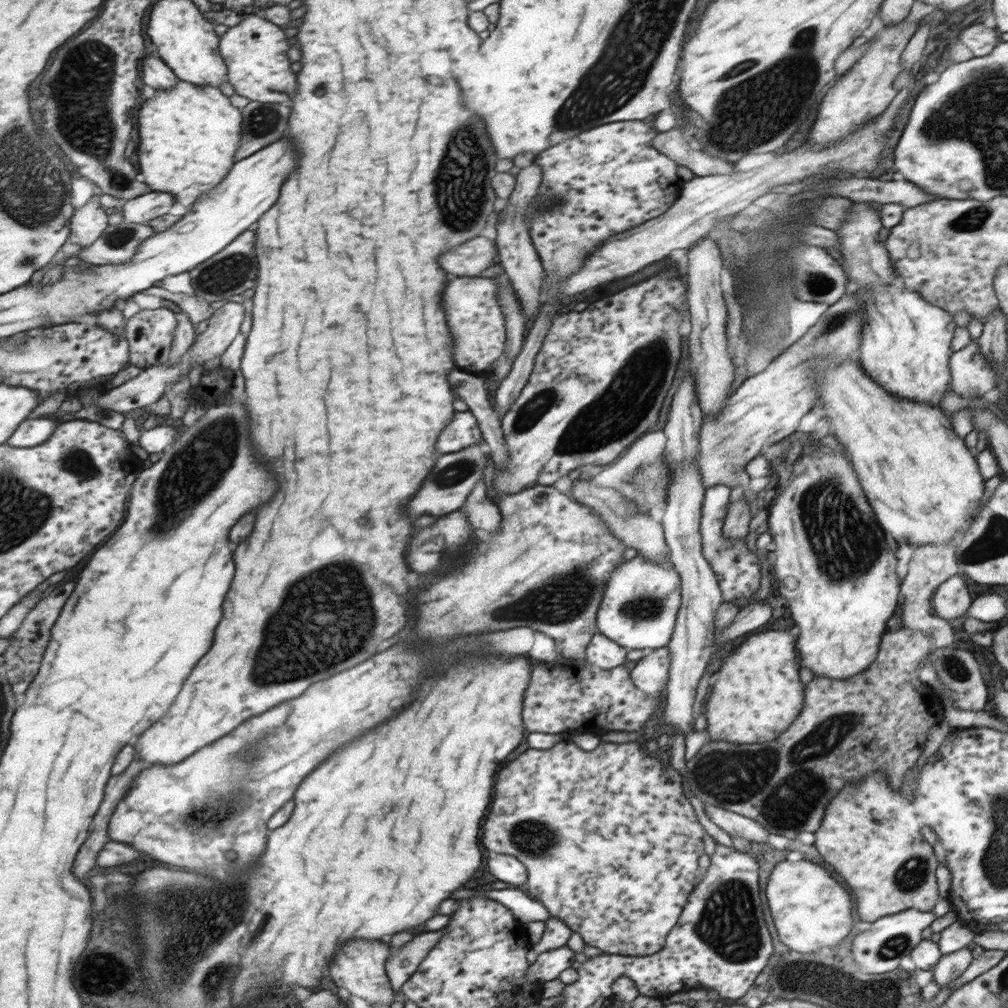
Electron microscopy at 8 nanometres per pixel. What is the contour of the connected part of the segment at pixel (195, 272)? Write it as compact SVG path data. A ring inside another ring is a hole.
M248 229L228 243L228 246L218 254L188 271L195 296L211 303L214 301L228 302L233 294L251 294L258 274L254 238L255 232Z

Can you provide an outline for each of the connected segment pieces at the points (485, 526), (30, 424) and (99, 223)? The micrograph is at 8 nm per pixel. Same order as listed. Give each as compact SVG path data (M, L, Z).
M483 480L471 490L471 494L467 496L459 510L468 516L468 522L479 533L494 535L500 529L502 514L500 514L496 503L487 499L486 485Z
M47 418L26 420L12 433L6 443L16 448L32 448L45 443L51 437L55 427L56 423Z
M96 191L93 197L76 208L73 212L71 231L74 246L88 248L109 230L108 215L99 200L100 193Z

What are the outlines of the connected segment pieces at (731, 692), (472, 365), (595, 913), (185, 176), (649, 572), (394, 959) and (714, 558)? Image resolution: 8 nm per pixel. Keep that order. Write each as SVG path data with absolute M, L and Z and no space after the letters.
M767 630L754 634L722 660L720 677L710 686L711 694L705 706L707 731L711 740L736 744L764 744L776 740L800 714L804 706L804 684L800 682L796 660L795 631Z
M451 276L450 284L444 288L444 298L441 304L444 304L442 310L446 312L448 328L452 332L455 366L476 375L482 375L491 370L493 364L504 354L507 343L507 322L502 314L497 282L492 278Z
M633 739L628 743L600 742L596 750L584 752L571 740L560 742L550 750L526 750L516 760L508 762L496 776L494 792L492 792L492 806L486 822L482 826L482 844L484 848L498 854L510 854L518 858L528 868L528 882L524 890L530 896L540 901L551 914L563 920L574 933L580 934L585 944L600 948L604 953L620 956L650 956L657 954L664 948L668 933L679 923L679 916L688 902L688 894L698 883L700 873L698 858L705 854L702 838L706 836L703 824L700 824L695 810L688 798L683 794L681 774L672 766L664 767L660 764L657 754L650 755L644 746Z
M178 80L172 88L152 92L156 92L154 98L150 98L150 102L144 102L144 108L140 108L138 112L140 144L136 149L142 181L150 186L152 191L173 194L175 202L190 210L201 196L215 190L234 167L235 154L243 130L241 109L230 104L228 96L224 96L218 86L200 86Z
M669 552L661 562L650 562L636 556L616 567L608 580L597 610L600 633L626 650L666 647L672 638L681 607L681 579L669 561Z
M443 930L438 932L416 932L415 937L399 949L391 948L391 957L387 960L387 975L394 992L400 992L400 987L412 976L423 958L436 946L442 938Z
M712 485L705 490L702 515L700 518L700 538L702 538L702 554L711 564L716 574L720 592L725 601L754 596L760 587L761 568L756 557L746 546L746 540L728 540L724 536L723 525L731 495L731 488L726 485Z

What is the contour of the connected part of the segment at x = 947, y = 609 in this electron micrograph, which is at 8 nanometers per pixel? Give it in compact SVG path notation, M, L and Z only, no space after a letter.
M956 574L942 583L933 596L933 607L936 614L944 620L956 620L967 616L974 596L968 592L962 575Z

